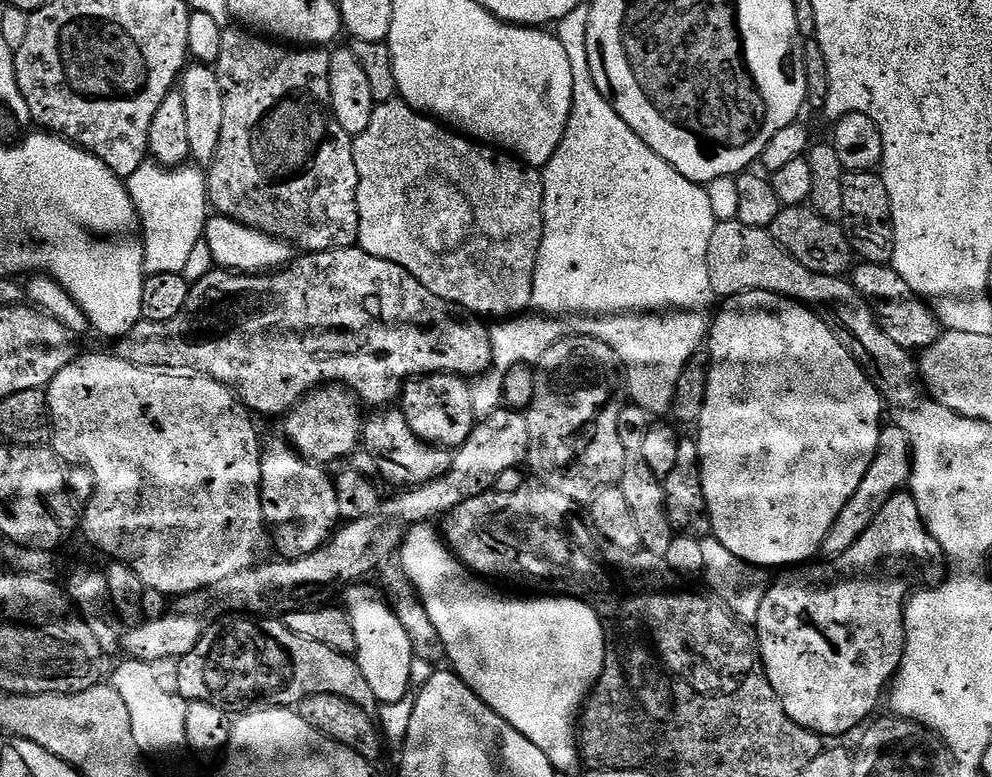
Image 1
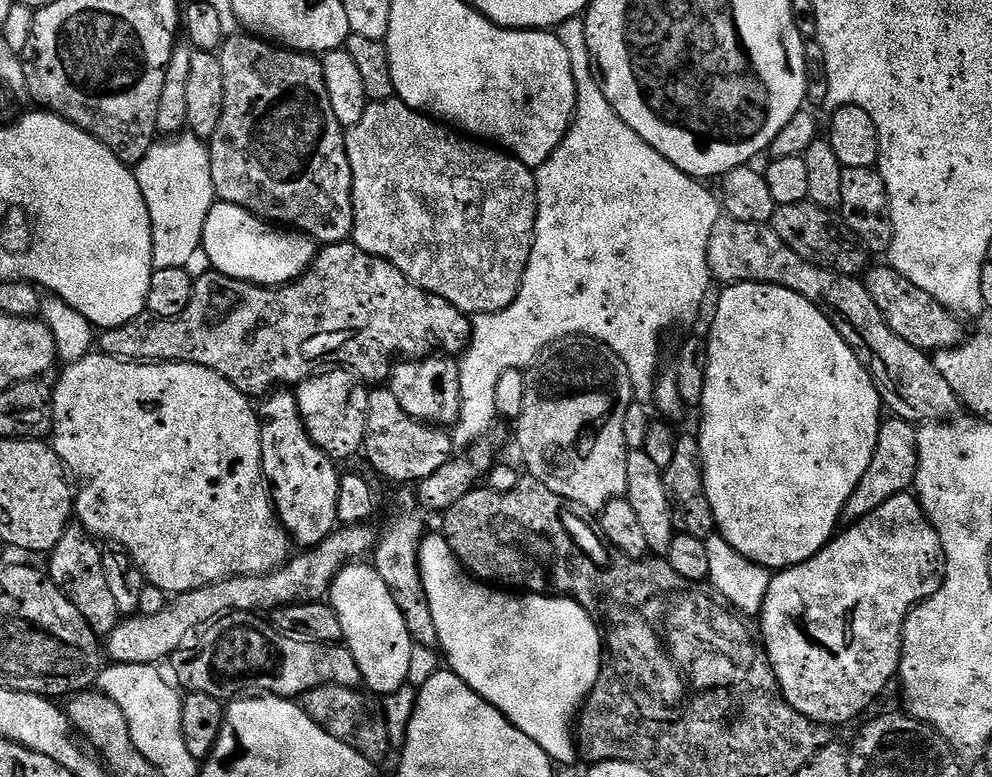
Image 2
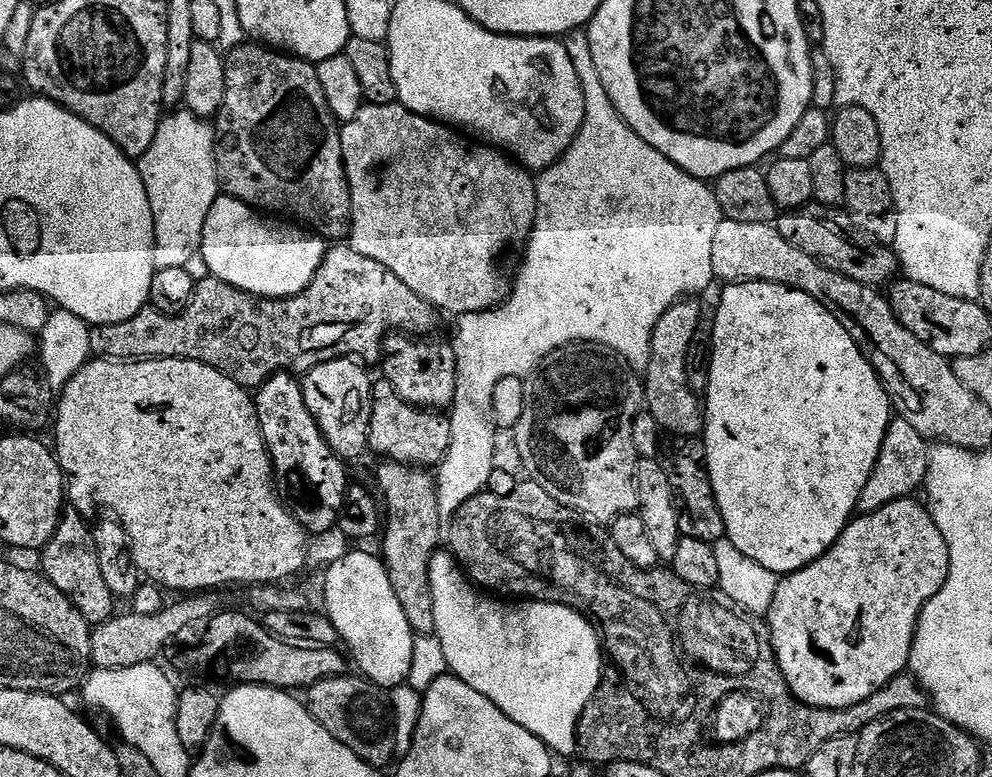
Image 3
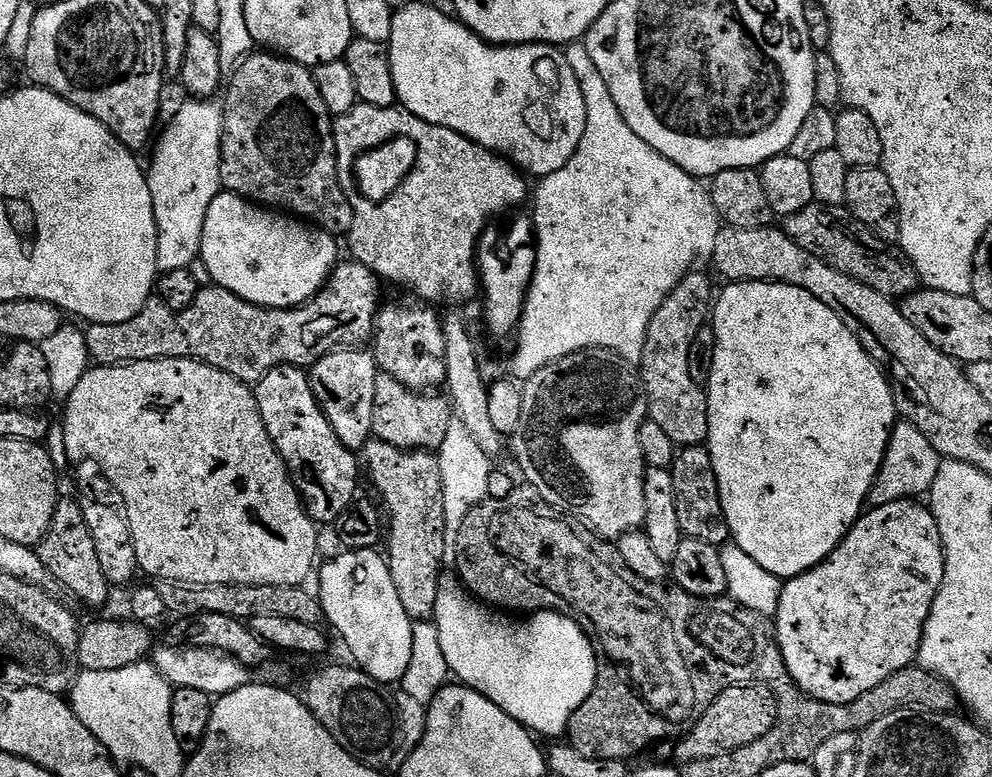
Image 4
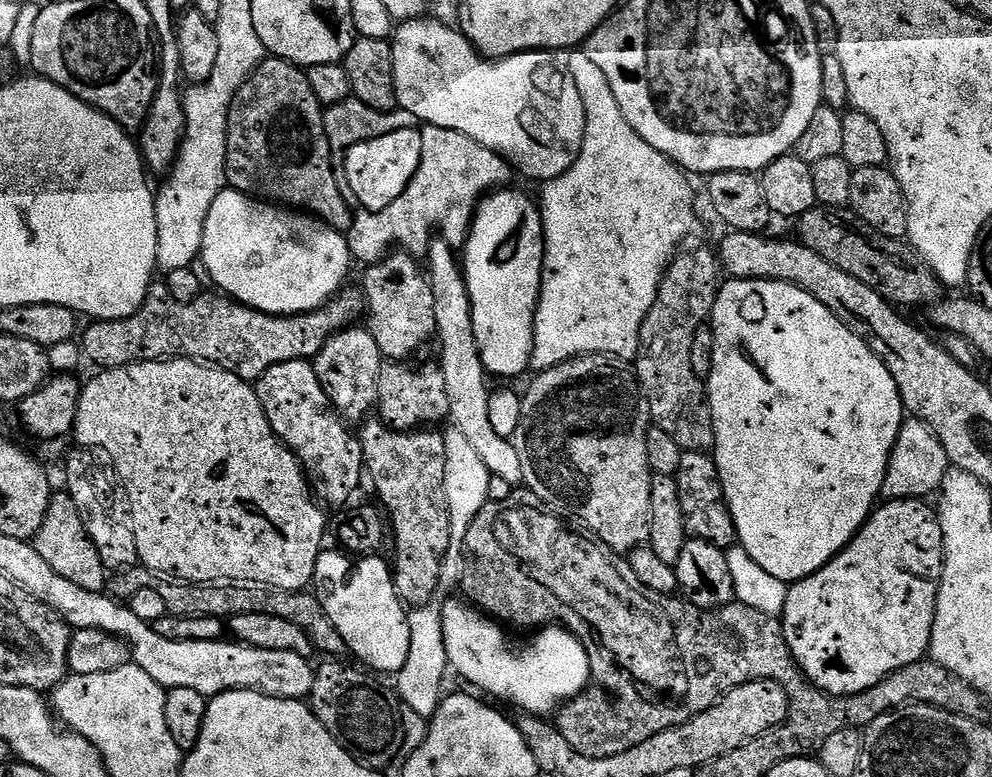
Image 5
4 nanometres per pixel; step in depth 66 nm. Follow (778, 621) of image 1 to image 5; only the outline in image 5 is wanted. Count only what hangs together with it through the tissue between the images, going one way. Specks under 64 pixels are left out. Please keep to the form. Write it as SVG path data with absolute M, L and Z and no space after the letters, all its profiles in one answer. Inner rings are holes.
M923 499L918 500L890 500L881 503L868 517L868 521L860 527L855 536L833 560L826 562L822 570L810 574L806 578L796 581L788 589L786 606L782 623L784 625L784 637L792 651L792 657L810 683L827 692L830 696L853 696L859 692L870 690L882 678L902 670L902 666L910 666L914 662L925 659L929 655L932 646L932 627L934 626L934 614L936 613L936 595L940 589L940 579L944 569L944 539L942 538L942 526L935 507L932 508Z

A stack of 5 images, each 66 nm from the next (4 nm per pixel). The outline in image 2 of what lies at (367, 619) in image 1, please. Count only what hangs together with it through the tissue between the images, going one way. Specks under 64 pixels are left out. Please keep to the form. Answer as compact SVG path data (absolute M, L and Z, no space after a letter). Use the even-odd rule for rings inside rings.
M368 562L347 564L334 578L330 603L338 614L338 622L342 622L343 643L354 654L360 679L366 688L368 684L367 691L377 692L377 697L383 698L407 685L414 647L412 635L376 567Z

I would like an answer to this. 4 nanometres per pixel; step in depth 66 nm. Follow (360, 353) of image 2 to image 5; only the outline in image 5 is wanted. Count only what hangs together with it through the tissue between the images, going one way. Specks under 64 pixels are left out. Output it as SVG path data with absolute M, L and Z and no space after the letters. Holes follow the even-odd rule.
M156 282L149 288L143 306L134 314L121 320L89 323L89 328L84 332L84 340L82 339L82 352L87 363L89 360L90 363L97 364L95 367L100 370L126 368L130 364L141 364L147 360L183 358L223 368L238 378L255 382L262 374L266 374L266 370L270 370L270 366L291 360L315 358L331 336L353 327L359 321L356 319L365 315L366 301L359 291L348 291L337 292L322 307L315 308L312 312L303 312L301 316L271 316L265 312L255 312L245 304L237 304L223 294L201 294L194 302L179 304L170 294L167 283Z

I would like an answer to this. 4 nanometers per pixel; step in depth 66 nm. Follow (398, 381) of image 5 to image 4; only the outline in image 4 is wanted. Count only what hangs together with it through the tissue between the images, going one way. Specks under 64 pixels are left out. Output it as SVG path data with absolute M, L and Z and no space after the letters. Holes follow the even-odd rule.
M377 375L374 382L374 422L372 423L372 434L375 439L382 442L390 442L390 446L395 448L405 448L407 452L427 452L429 450L439 450L442 442L446 442L446 433L454 422L454 409L451 399L447 395L425 394L422 392L412 392L398 378Z

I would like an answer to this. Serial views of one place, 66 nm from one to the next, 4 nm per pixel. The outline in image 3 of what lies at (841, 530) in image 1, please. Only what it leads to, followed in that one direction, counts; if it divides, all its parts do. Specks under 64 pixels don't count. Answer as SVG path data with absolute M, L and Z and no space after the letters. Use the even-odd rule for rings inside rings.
M896 418L886 430L886 438L882 442L882 450L878 454L878 462L870 474L870 482L866 482L866 490L860 495L859 511L861 513L878 510L883 504L907 500L919 493L924 487L924 479L928 473L929 441L924 439L910 422Z

